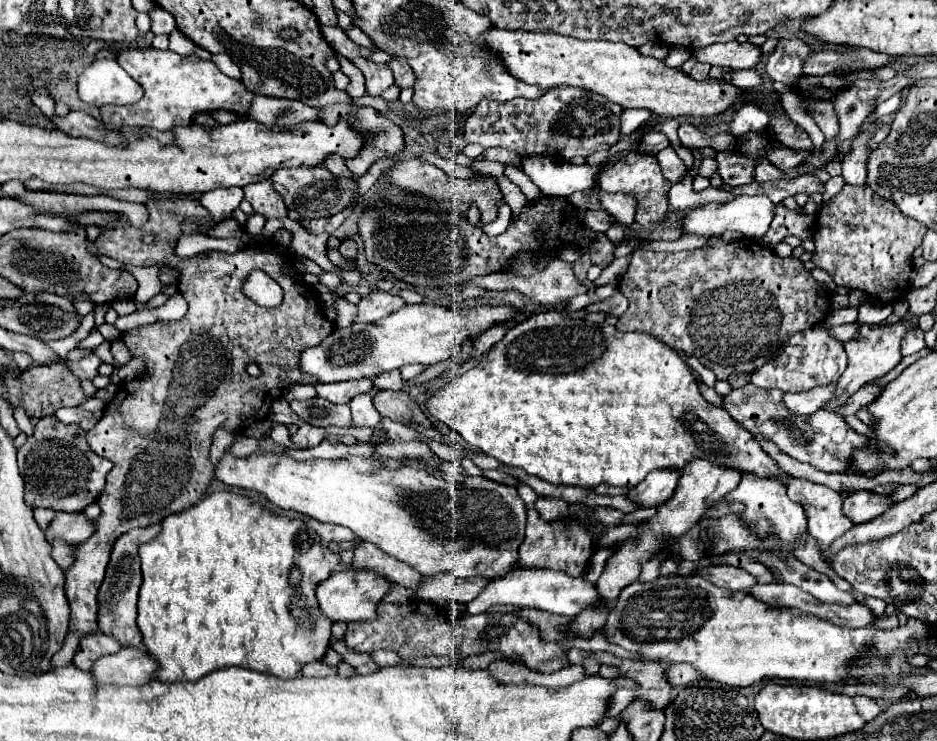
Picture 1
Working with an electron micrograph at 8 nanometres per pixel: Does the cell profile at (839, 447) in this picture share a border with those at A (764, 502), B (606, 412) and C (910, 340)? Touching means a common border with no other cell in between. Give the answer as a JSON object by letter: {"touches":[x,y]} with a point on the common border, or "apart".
{"A":"apart","B":{"touches":[737,421]},"C":"apart"}

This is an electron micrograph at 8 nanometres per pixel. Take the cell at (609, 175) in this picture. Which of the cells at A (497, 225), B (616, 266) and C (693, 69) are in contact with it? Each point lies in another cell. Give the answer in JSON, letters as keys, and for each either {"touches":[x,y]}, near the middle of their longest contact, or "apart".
{"A":"apart","B":"apart","C":"apart"}

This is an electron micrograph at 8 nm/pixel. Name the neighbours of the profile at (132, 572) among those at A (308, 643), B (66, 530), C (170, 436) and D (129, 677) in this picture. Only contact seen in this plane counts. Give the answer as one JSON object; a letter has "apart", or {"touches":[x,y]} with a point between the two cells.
{"A":{"touches":[140,585]},"B":"apart","C":{"touches":[107,565]},"D":{"touches":[132,647]}}

